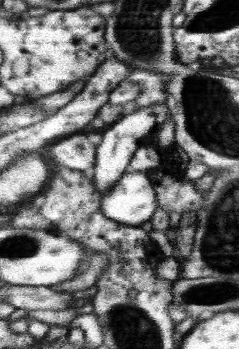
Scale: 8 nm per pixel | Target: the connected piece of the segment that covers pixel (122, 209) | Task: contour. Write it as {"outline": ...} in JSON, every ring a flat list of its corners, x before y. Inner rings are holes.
{"outline":[[146,171,127,172,113,191,101,199,101,209,109,220,137,227,153,219,159,207,158,198]]}

